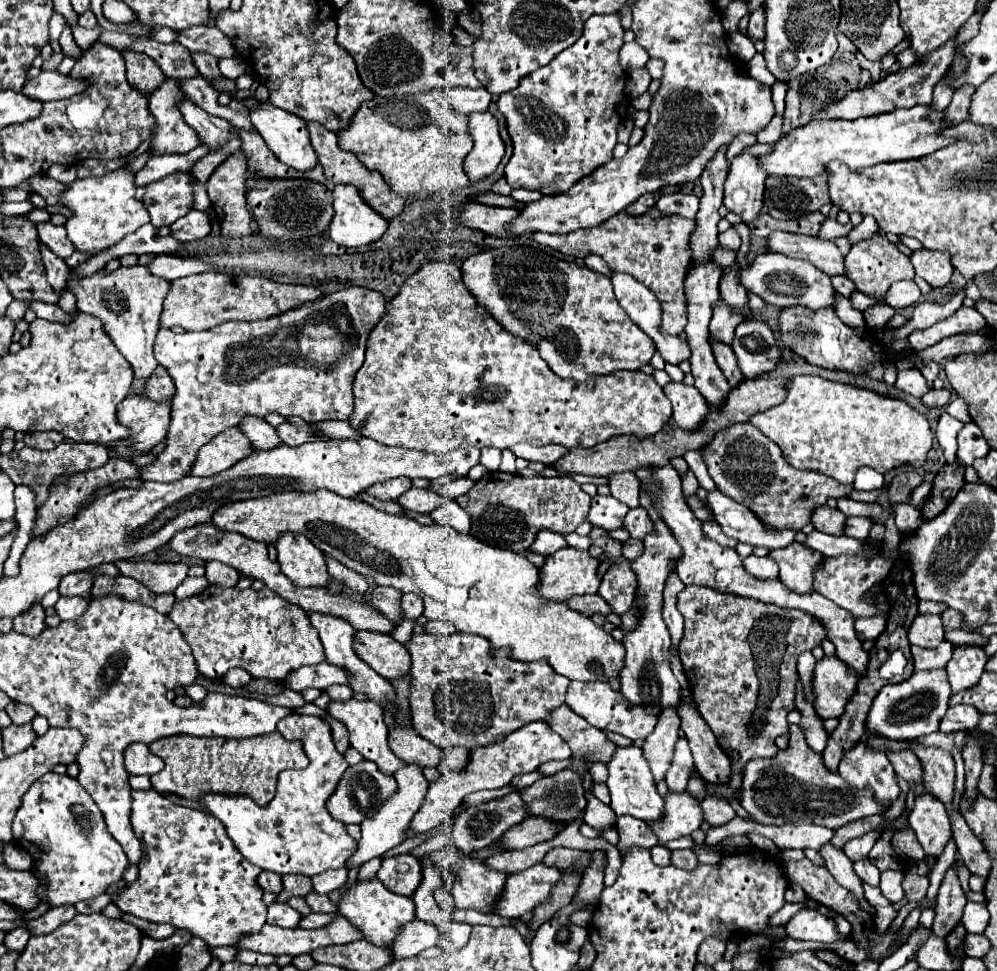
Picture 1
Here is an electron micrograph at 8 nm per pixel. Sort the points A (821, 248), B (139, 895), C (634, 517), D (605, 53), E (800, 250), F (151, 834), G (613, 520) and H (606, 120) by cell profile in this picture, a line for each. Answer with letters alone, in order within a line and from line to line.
A E
B F
C
D H
G

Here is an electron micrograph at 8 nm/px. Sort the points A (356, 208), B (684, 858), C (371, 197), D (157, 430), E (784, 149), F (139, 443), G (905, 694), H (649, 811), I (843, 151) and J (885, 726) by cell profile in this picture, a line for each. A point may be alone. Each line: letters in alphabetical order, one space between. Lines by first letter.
A
B
C
D F
E I
G J
H

